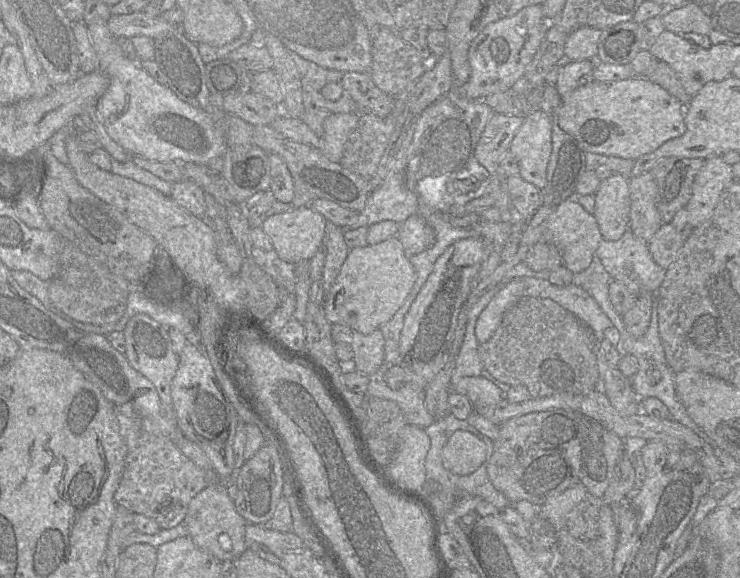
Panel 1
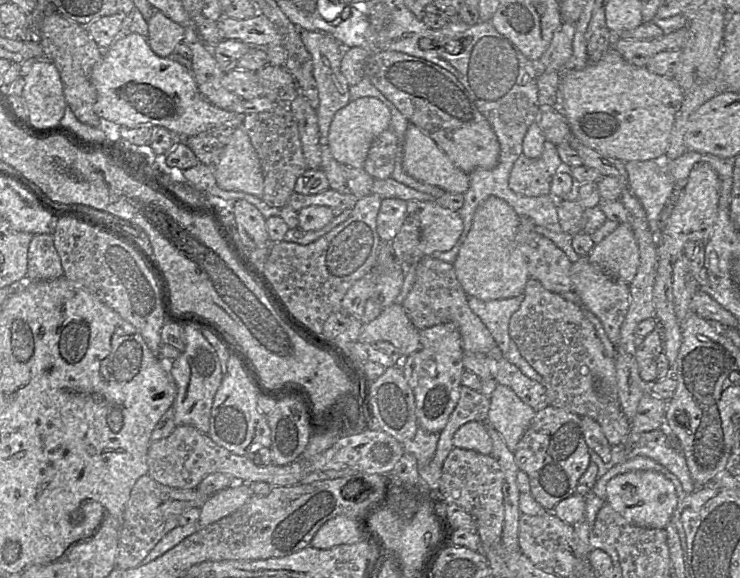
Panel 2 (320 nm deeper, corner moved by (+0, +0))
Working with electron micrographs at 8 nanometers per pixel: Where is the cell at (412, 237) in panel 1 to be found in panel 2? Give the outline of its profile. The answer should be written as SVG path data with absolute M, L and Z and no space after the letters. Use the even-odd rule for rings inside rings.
M435 201L418 204L420 220L420 245L424 257L436 252L450 251L463 231L459 213L440 207Z

